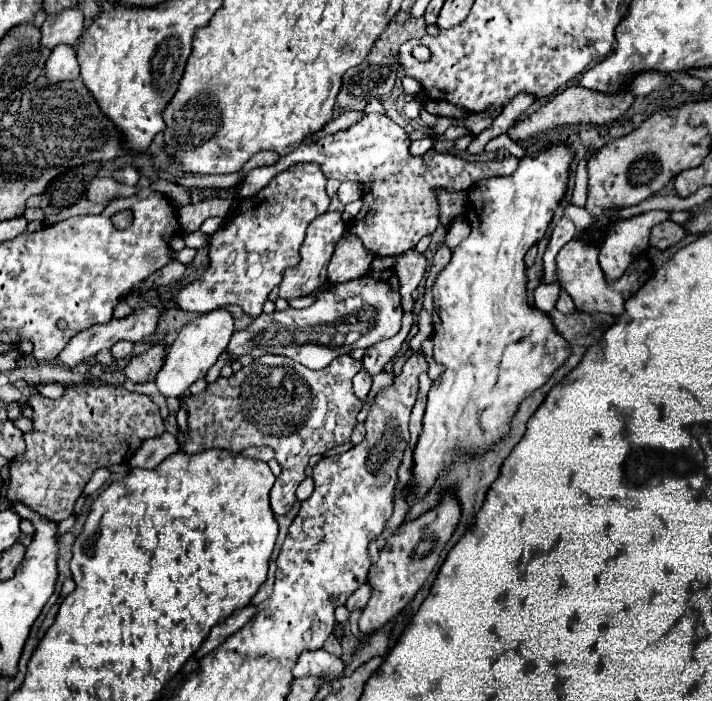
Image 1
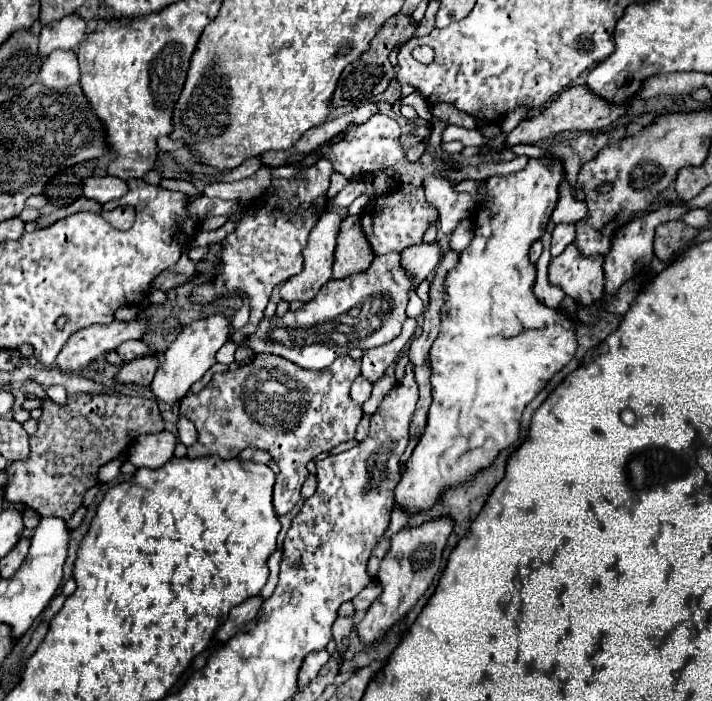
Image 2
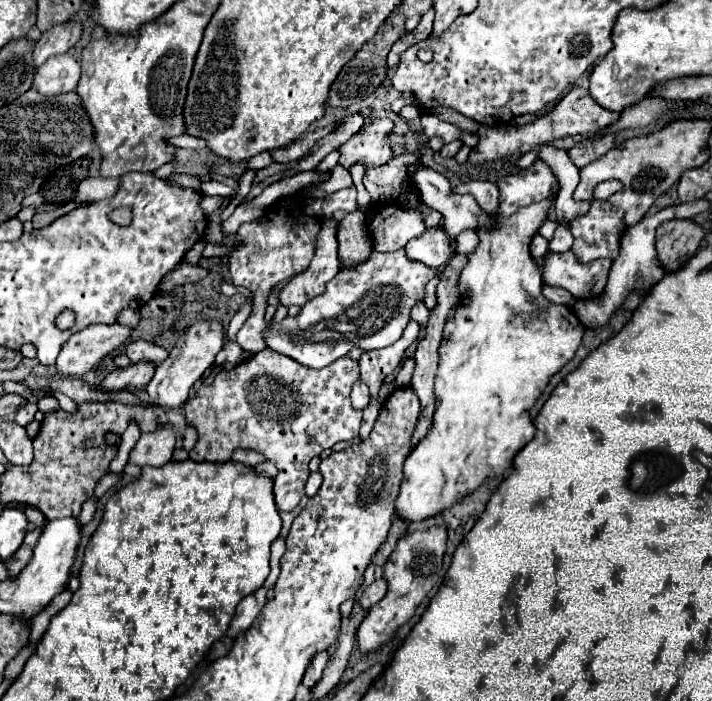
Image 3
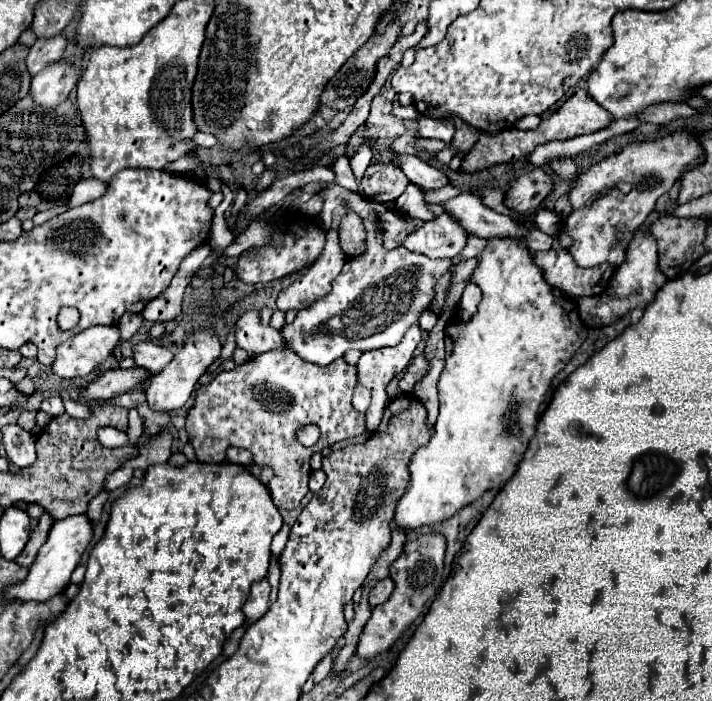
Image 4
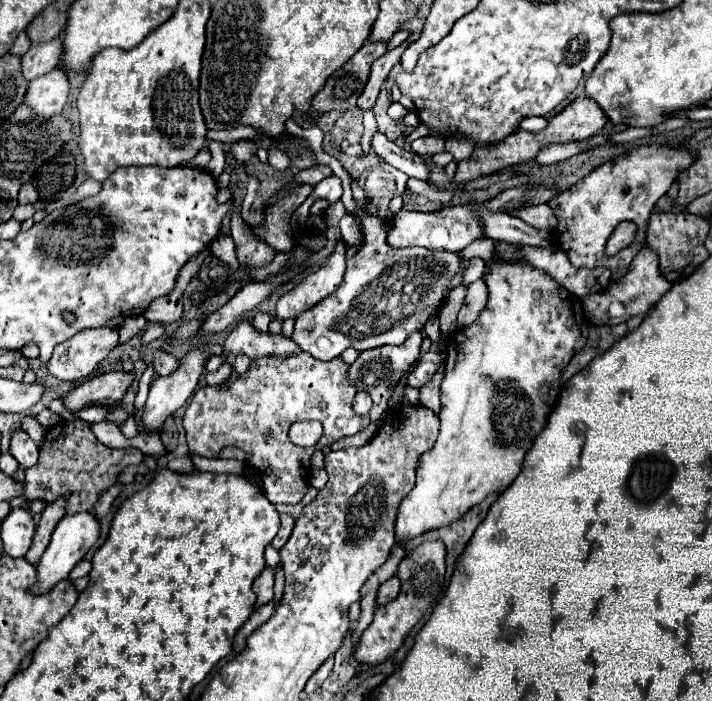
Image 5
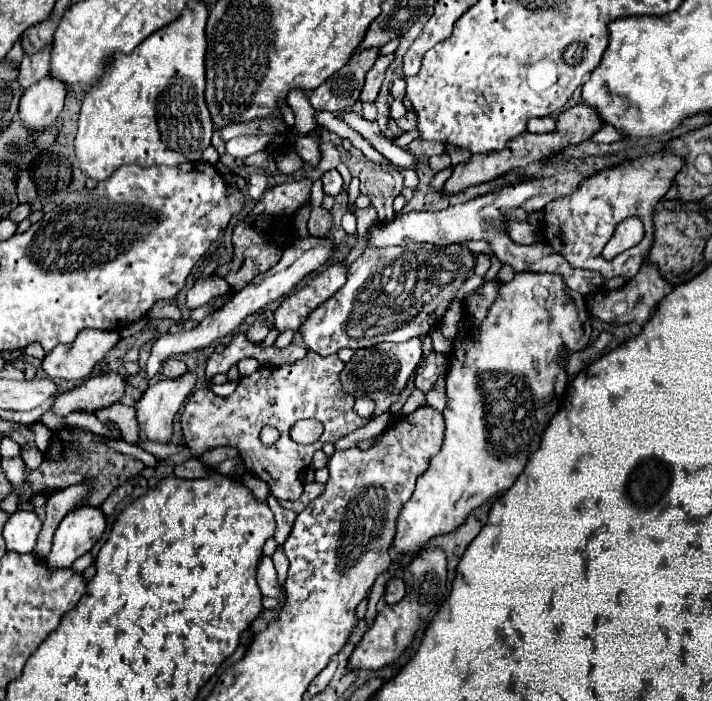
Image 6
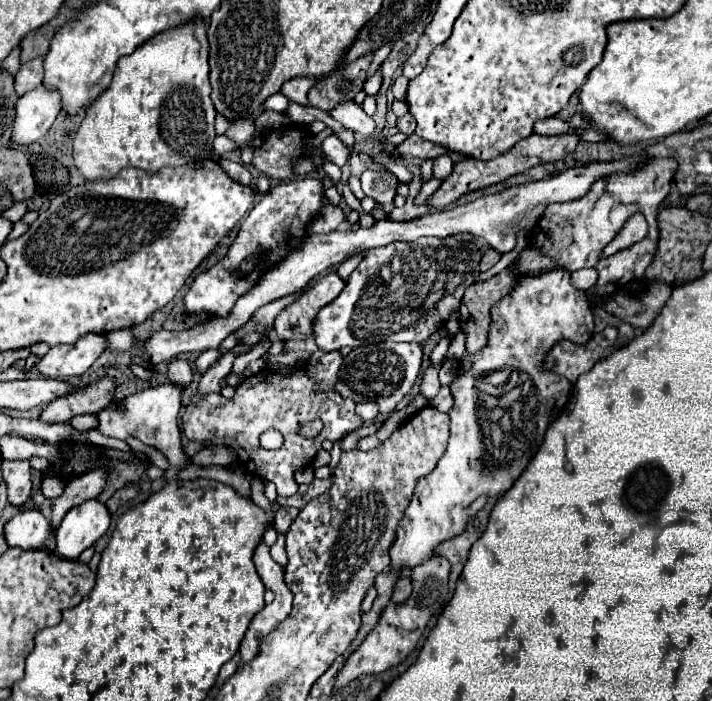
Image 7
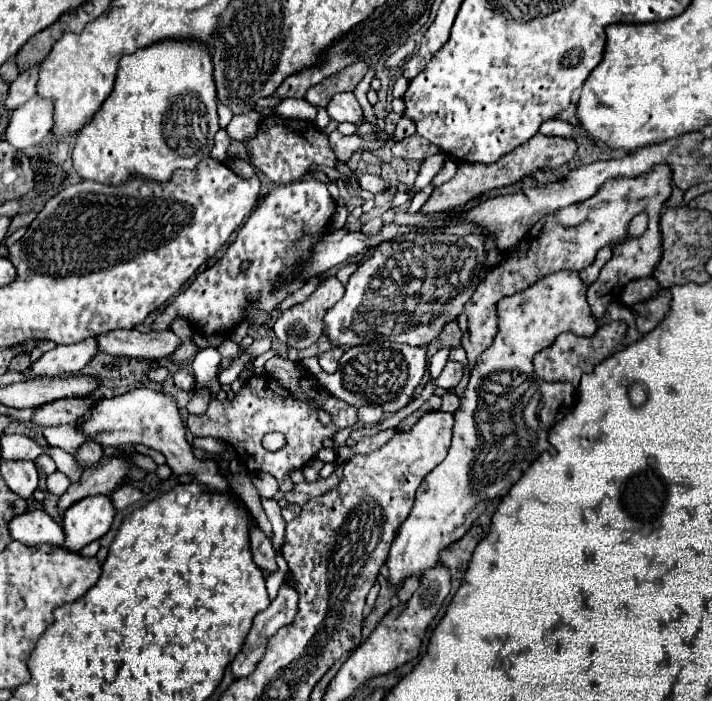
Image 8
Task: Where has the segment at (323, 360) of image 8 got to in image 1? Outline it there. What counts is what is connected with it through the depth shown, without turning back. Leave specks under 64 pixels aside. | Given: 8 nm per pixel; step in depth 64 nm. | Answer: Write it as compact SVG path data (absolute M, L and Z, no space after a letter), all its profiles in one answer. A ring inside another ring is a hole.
M348 354L338 356L324 370L308 370L284 356L260 356L230 378L218 378L214 384L208 384L202 394L182 400L188 410L188 438L182 450L186 454L208 448L242 452L250 446L270 446L282 468L270 490L270 508L274 514L286 514L296 502L294 492L298 484L306 478L304 468L308 460L316 456L312 452L322 452L322 444L316 444L314 428L326 426L326 452L350 440L356 414L364 406L352 392L352 376L360 368L362 362Z

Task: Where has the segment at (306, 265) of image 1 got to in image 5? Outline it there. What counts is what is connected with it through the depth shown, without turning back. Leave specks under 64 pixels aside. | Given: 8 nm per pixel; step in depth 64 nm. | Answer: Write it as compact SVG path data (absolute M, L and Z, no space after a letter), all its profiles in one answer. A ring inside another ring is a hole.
M338 242L330 258L322 264L322 268L306 276L292 290L284 292L278 298L276 316L282 320L296 318L296 314L312 308L320 300L330 296L344 278L344 264L346 264L346 246L344 242Z

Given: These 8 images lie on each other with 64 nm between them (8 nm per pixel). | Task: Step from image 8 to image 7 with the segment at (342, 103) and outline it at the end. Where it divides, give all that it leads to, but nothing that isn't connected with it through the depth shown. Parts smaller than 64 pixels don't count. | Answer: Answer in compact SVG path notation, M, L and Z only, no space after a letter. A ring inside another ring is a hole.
M344 102L344 104L338 104L334 110L330 110L332 116L342 122L346 128L354 130L354 132L360 132L364 138L374 138L374 130L376 130L376 124L372 118L368 118L362 110L362 106L358 106L356 102Z

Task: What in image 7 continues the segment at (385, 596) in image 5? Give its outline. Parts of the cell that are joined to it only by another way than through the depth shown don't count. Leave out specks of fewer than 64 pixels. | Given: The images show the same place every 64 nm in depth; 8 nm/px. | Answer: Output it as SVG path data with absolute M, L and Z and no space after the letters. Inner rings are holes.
M398 578L398 582L394 584L394 592L392 592L392 602L396 602L396 604L400 604L400 602L404 602L408 596L410 596L410 592L412 592L412 586L410 586L410 578Z

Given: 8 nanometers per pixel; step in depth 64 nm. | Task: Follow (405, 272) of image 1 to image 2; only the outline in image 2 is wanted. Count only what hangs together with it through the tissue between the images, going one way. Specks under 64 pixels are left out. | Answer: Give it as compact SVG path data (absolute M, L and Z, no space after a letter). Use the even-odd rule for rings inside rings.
M418 244L414 248L406 248L400 256L402 256L402 268L404 272L408 272L408 276L412 276L412 288L416 288L434 268L436 268L436 260L440 260L440 248L438 244ZM410 288L410 294L408 294L408 306L406 306L406 314L412 316L412 318L420 318L422 316L422 310L424 310L424 304L418 296L412 296L412 288Z

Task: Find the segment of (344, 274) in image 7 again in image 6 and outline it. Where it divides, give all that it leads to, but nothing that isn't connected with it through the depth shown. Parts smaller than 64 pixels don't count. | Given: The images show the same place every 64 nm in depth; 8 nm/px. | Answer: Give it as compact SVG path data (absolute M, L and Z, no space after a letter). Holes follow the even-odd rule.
M373 206L364 209L355 208L351 211L357 218L357 242L345 258L345 265L347 268L350 264L359 258L366 249L367 229L378 218L377 212Z

